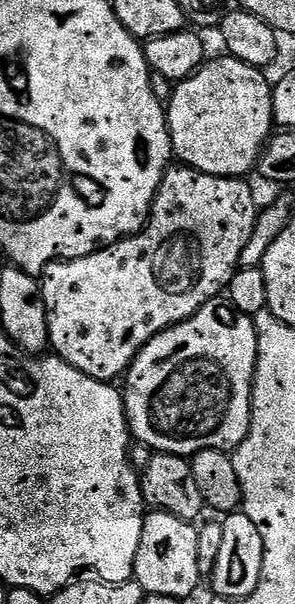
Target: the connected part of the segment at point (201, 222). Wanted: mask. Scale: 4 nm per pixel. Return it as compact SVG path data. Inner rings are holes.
M176 165L174 168L168 169L167 175L164 176L161 188L155 197L155 203L151 205L151 216L147 219L146 226L138 234L133 234L129 238L124 238L122 242L106 246L104 250L98 250L96 254L90 254L84 258L50 262L41 275L43 299L49 316L50 349L58 358L65 360L73 368L85 372L85 376L93 376L102 382L114 383L116 380L122 379L131 369L131 363L135 361L135 357L150 338L156 338L163 330L168 330L169 327L184 322L186 318L193 317L206 302L216 301L222 295L219 293L222 290L224 293L230 287L235 278L235 271L240 269L241 254L245 252L245 244L249 244L249 236L253 236L253 228L259 219L260 207L255 206L255 194L251 191L249 183L250 181L242 178L209 176L205 172L193 170L189 166Z

